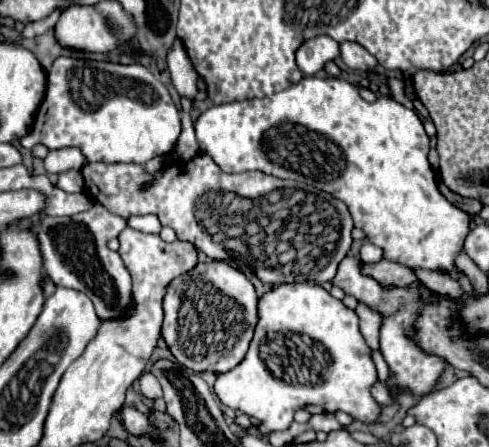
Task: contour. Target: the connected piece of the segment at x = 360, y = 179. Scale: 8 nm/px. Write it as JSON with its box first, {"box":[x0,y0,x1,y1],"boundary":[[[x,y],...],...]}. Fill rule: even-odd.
{"box":[194,77,470,279],"boundary":[[[304,77],[296,85],[284,89],[280,93],[274,93],[270,97],[214,105],[214,107],[210,107],[208,111],[204,111],[198,117],[198,121],[194,123],[194,129],[196,129],[196,139],[198,139],[198,145],[200,145],[200,151],[210,155],[222,167],[222,171],[226,171],[226,173],[242,173],[242,171],[258,169],[258,171],[264,171],[264,173],[280,177],[280,179],[294,179],[294,181],[300,181],[300,183],[306,183],[306,185],[314,185],[316,189],[326,191],[326,193],[334,195],[336,199],[340,199],[340,201],[344,201],[348,205],[350,215],[354,219],[354,225],[366,233],[366,241],[368,243],[372,243],[372,245],[376,245],[376,247],[380,247],[384,251],[384,259],[400,263],[400,265],[404,265],[404,267],[408,267],[412,271],[414,269],[436,269],[436,271],[448,273],[452,279],[458,279],[460,269],[456,267],[454,261],[456,261],[458,253],[462,251],[464,239],[466,239],[466,235],[470,231],[470,215],[460,211],[458,207],[454,207],[438,191],[432,167],[426,161],[428,159],[428,149],[430,149],[430,139],[426,137],[422,121],[418,119],[418,115],[412,109],[396,103],[392,97],[378,97],[374,103],[368,103],[368,101],[364,101],[360,97],[358,87],[350,85],[344,79],[338,79],[338,77],[330,77],[330,79],[324,79],[324,77]]]}

